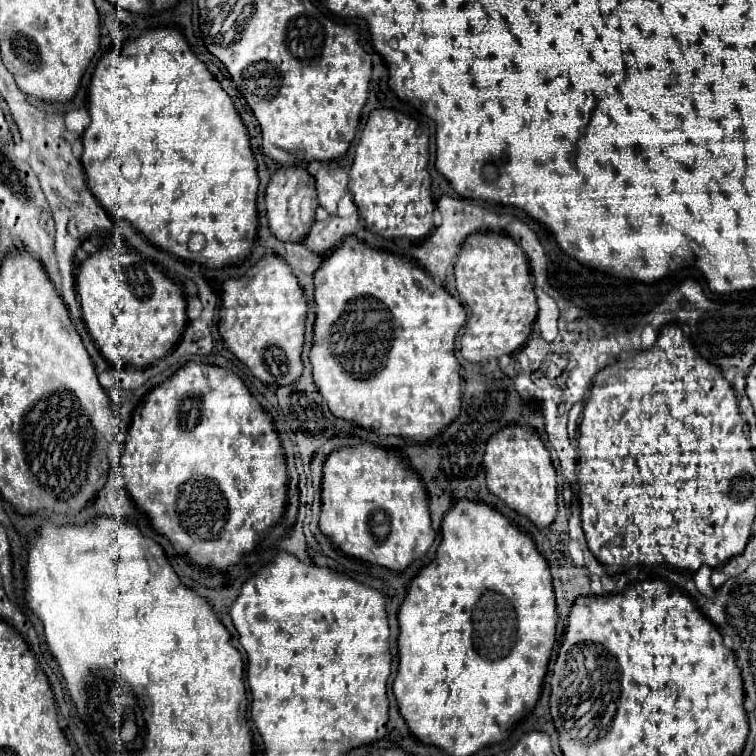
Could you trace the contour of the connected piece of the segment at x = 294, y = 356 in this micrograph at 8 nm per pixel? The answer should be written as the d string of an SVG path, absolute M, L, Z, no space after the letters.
M272 254L252 266L242 278L226 280L222 288L218 330L226 348L264 384L286 386L298 380L304 370L302 348L308 306L290 266Z

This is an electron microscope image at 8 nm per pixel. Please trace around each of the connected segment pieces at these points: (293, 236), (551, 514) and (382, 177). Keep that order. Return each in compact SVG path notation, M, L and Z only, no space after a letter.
M300 166L282 168L278 170L266 188L266 208L268 208L268 224L270 232L278 240L290 240L290 242L302 242L306 234L310 232L310 226L314 222L314 214L318 208L318 194L314 178L308 174L308 170Z
M512 424L500 430L486 444L484 454L484 470L488 490L498 496L508 508L526 516L538 528L546 528L554 522L558 514L558 494L554 480L554 466L550 460L550 452L538 438L538 434L526 426Z
M374 110L362 130L360 142L356 146L356 156L352 162L352 168L348 172L348 192L352 194L354 204L358 206L358 212L364 220L366 230L386 238L408 238L412 242L424 240L432 230L432 212L434 212L434 200L430 192L430 174L428 174L428 158L430 158L430 140L428 140L428 128L414 118L394 112L394 110Z

